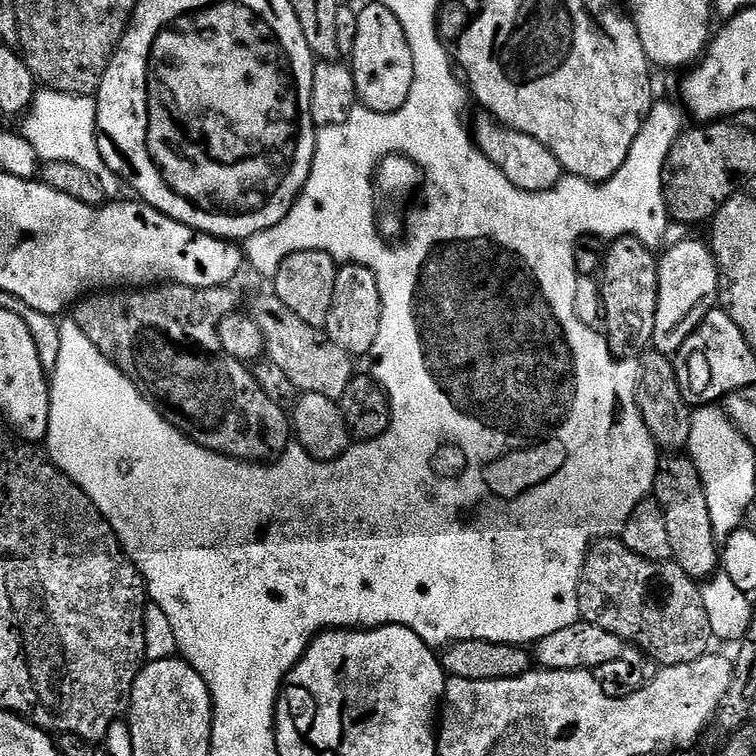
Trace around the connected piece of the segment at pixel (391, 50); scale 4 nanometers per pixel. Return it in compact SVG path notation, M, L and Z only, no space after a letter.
M372 2L360 12L356 37L352 40L350 69L355 84L355 95L363 107L372 112L394 112L408 100L415 78L413 47L407 44L402 26L384 5Z

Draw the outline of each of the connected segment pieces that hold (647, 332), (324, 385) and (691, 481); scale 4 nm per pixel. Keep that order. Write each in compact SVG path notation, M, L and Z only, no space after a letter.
M635 237L613 239L609 246L602 260L604 274L600 288L606 324L604 333L613 356L622 360L651 343L657 316L659 263L655 253Z
M273 294L260 296L253 302L250 319L260 328L267 359L278 371L286 374L286 378L297 391L333 398L344 393L354 375L353 357L328 340L321 329L311 328Z
M670 454L657 463L656 477L653 480L653 497L666 518L666 534L669 535L673 561L689 576L689 579L702 580L710 575L720 562L718 544L712 528L707 502L698 470L689 457Z

